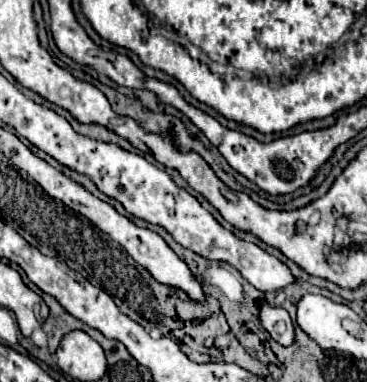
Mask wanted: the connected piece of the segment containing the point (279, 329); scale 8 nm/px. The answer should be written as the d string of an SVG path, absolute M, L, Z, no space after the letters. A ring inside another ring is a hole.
M259 303L261 325L269 331L269 335L283 347L295 343L295 323L291 321L289 313L281 307L271 307L267 303Z

